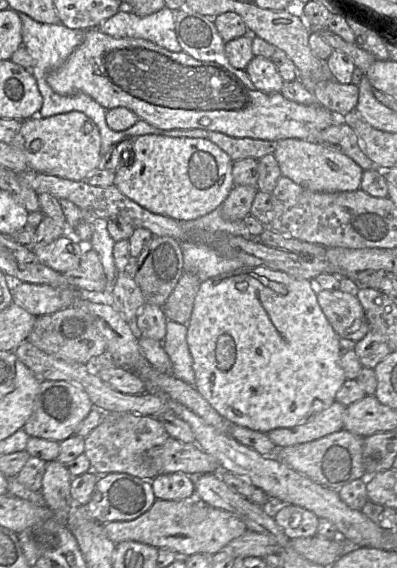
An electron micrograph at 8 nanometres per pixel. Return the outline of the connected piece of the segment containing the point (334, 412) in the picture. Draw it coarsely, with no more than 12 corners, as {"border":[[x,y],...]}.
{"border":[[334,402],[292,428],[267,433],[279,448],[344,429],[346,406]]}

